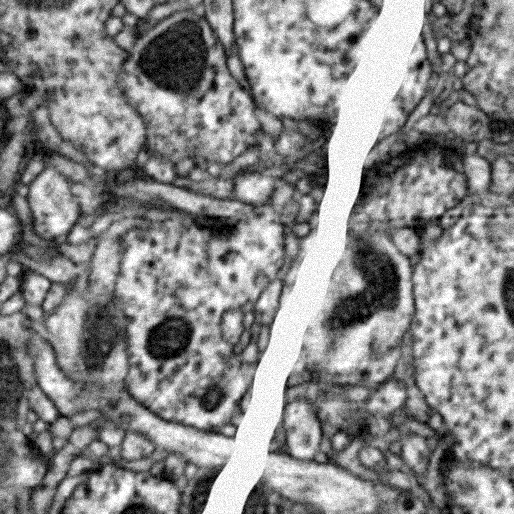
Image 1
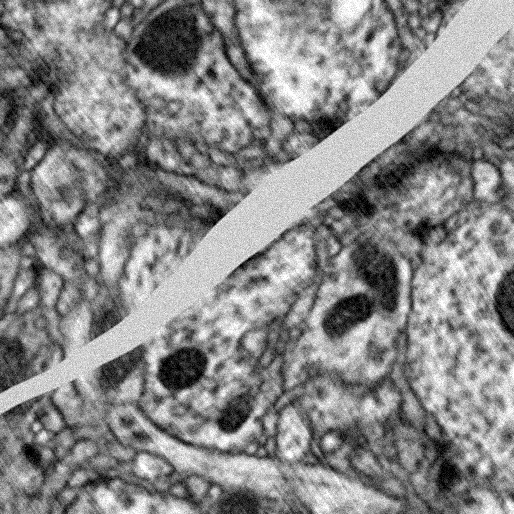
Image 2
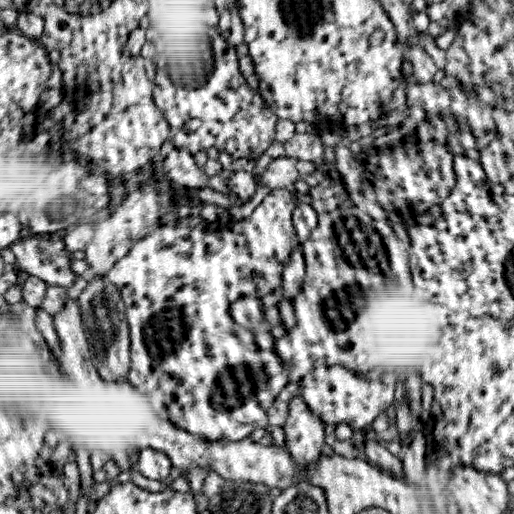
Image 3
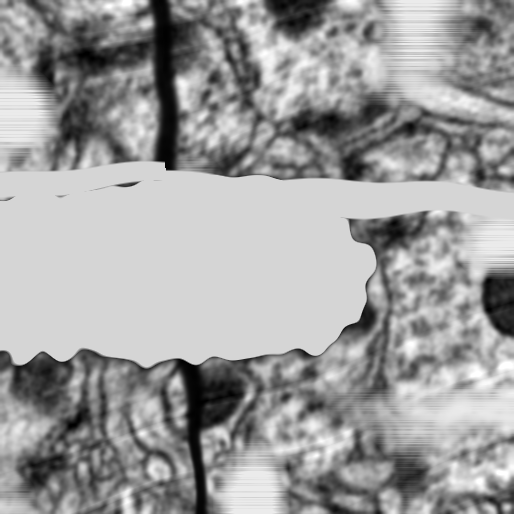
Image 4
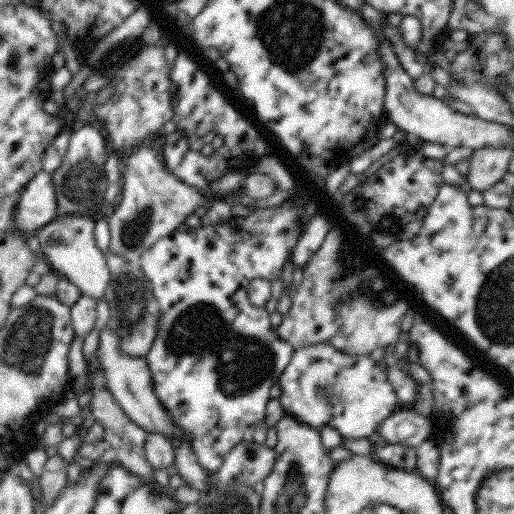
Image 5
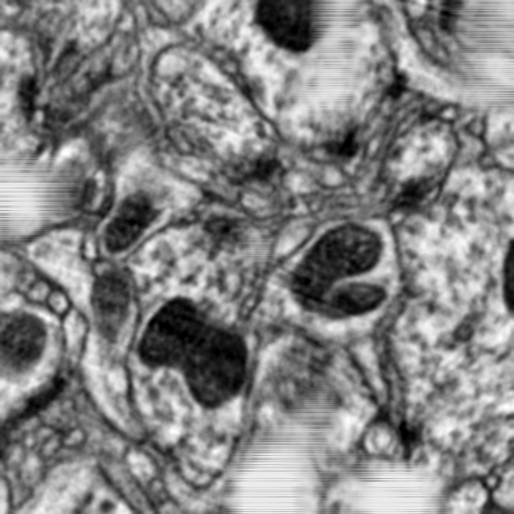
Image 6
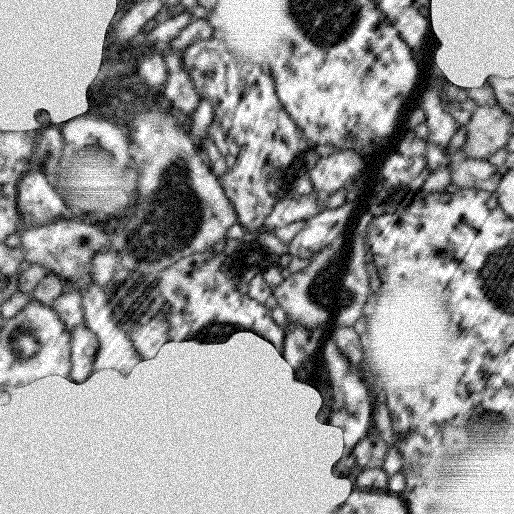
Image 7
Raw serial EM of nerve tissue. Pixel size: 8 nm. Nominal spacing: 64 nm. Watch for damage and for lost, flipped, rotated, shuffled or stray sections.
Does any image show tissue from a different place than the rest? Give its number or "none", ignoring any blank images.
none

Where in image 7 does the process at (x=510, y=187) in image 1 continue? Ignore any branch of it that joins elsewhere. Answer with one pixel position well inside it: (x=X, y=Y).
(x=491, y=129)

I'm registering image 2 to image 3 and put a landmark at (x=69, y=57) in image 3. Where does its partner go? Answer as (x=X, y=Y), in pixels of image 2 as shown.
(x=35, y=38)

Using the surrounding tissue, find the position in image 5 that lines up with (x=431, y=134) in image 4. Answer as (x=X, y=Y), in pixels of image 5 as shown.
(x=424, y=162)

